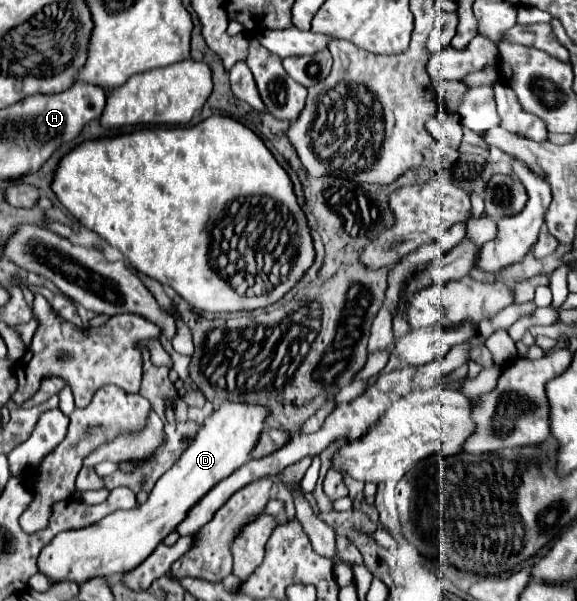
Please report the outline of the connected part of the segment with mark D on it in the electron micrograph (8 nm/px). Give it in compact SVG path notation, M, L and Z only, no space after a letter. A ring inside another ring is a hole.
M223 401L223 405L205 419L197 437L183 451L177 463L155 483L149 499L143 505L129 511L115 511L95 525L55 535L53 541L43 547L37 559L39 573L43 573L51 583L73 581L81 585L93 577L111 579L135 569L153 553L165 535L169 535L177 523L183 521L195 501L199 501L213 485L249 461L261 431L267 427L269 413L271 411L265 405Z

